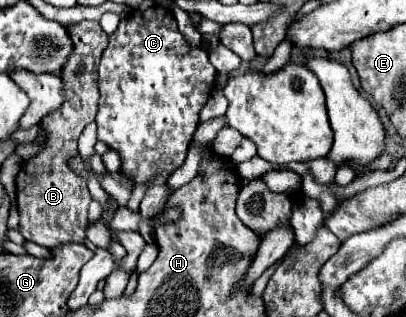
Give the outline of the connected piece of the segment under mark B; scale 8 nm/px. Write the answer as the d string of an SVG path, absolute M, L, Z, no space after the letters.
M78 22L66 26L70 32L70 40L74 44L74 52L70 60L66 60L66 68L62 68L60 78L66 84L66 100L58 112L44 116L40 130L42 136L36 138L34 144L40 146L40 152L30 160L22 160L18 178L16 178L16 200L20 224L18 232L44 248L54 248L66 242L84 242L84 228L88 222L88 202L90 192L86 188L86 180L70 168L70 160L78 156L76 142L82 130L94 122L98 110L98 60L108 44L108 34L102 30L98 22Z

